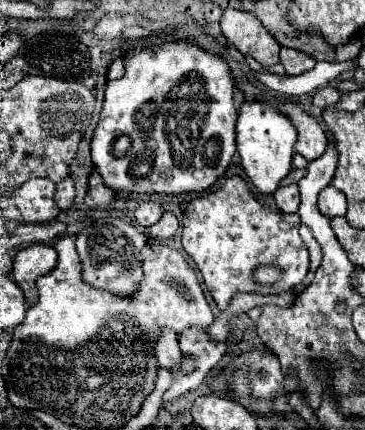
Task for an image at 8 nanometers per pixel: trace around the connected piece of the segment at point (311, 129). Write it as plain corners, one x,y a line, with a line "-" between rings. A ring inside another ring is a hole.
290,102
282,104
280,110
292,120
292,124
298,130
298,140
294,144
294,150
298,154
302,154
308,162
320,158
328,148
328,138
326,138
326,132
322,130
322,126
304,110
290,106

